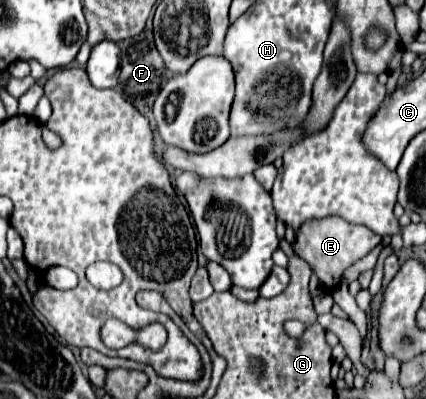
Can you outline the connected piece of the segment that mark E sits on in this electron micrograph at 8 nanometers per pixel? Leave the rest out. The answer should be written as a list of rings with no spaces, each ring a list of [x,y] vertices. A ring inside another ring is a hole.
[[[328,217],[324,221],[310,221],[308,225],[302,225],[300,231],[296,231],[294,253],[310,263],[326,289],[334,289],[340,283],[344,269],[368,255],[380,241],[382,237],[364,225],[352,225],[340,217]]]

